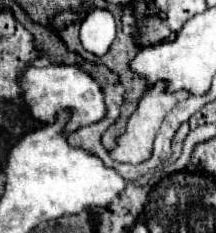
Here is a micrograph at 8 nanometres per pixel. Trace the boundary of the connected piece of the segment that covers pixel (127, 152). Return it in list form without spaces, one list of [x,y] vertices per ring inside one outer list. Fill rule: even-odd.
[[[157,83],[157,85],[153,85],[151,89],[147,89],[145,95],[143,95],[141,101],[139,101],[135,113],[129,117],[125,131],[117,137],[115,149],[109,151],[109,153],[111,153],[111,159],[121,161],[121,163],[133,163],[133,165],[143,163],[145,159],[149,159],[149,157],[151,157],[153,139],[155,139],[155,135],[157,135],[157,131],[159,131],[161,121],[163,121],[165,115],[167,115],[181,99],[185,99],[187,95],[189,95],[189,93],[185,93],[185,91],[167,93],[167,91],[165,91],[165,83]]]

